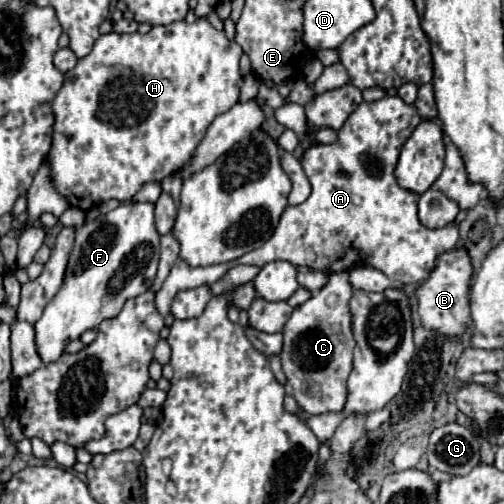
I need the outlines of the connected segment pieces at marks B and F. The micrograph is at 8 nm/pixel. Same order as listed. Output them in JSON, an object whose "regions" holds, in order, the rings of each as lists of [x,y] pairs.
{"regions":[[[[452,250],[438,256],[436,268],[430,278],[418,288],[418,306],[424,328],[438,330],[444,336],[464,336],[470,326],[468,290],[472,282],[472,264],[466,250]]],[[[124,202],[116,210],[100,216],[98,220],[86,222],[84,226],[76,228],[76,242],[68,260],[64,286],[44,308],[40,320],[34,324],[36,348],[44,364],[58,360],[58,356],[64,354],[68,342],[78,340],[86,330],[98,328],[102,320],[116,316],[128,298],[136,298],[138,294],[144,294],[156,278],[158,256],[160,256],[160,236],[154,228],[154,204]]]]}

